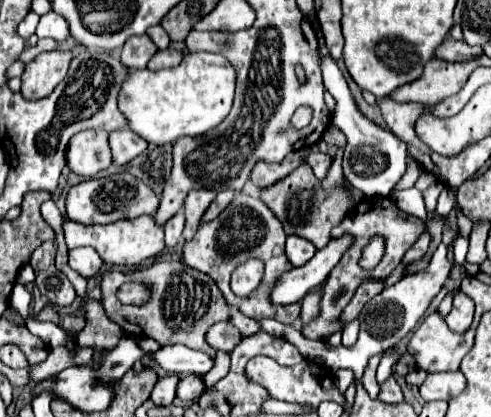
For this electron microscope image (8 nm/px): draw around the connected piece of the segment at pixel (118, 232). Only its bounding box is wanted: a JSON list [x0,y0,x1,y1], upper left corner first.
[63,216,165,266]

